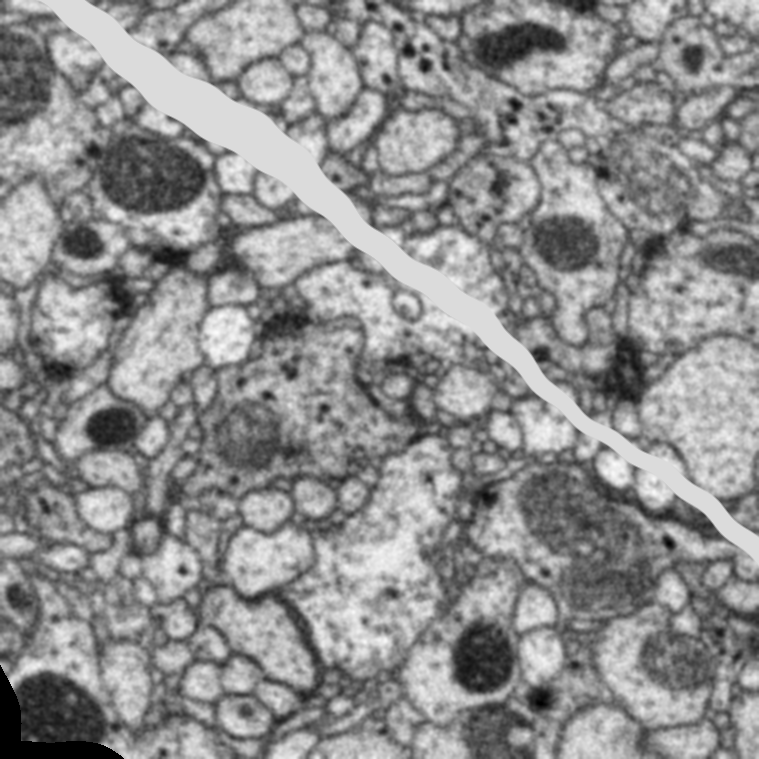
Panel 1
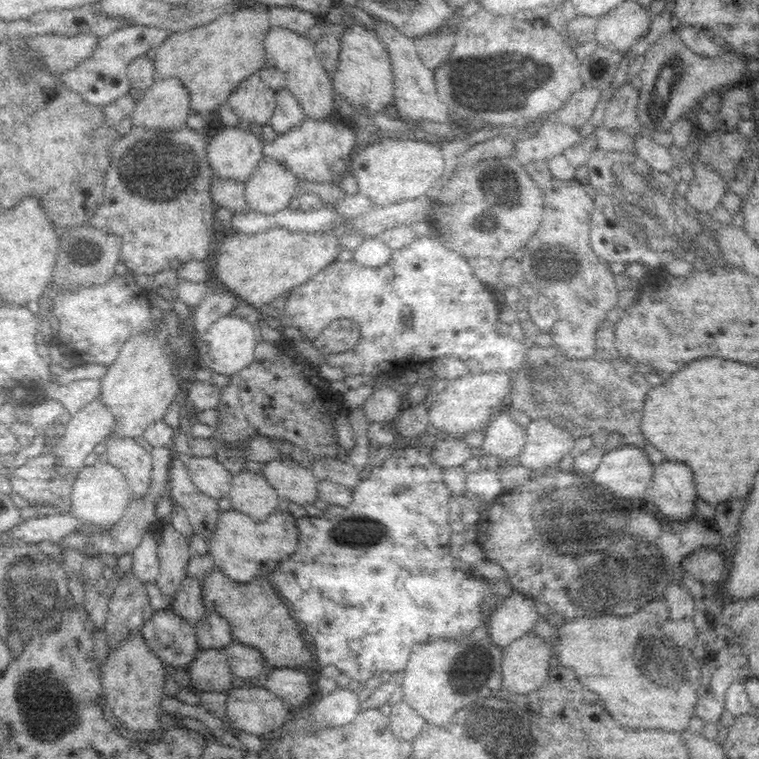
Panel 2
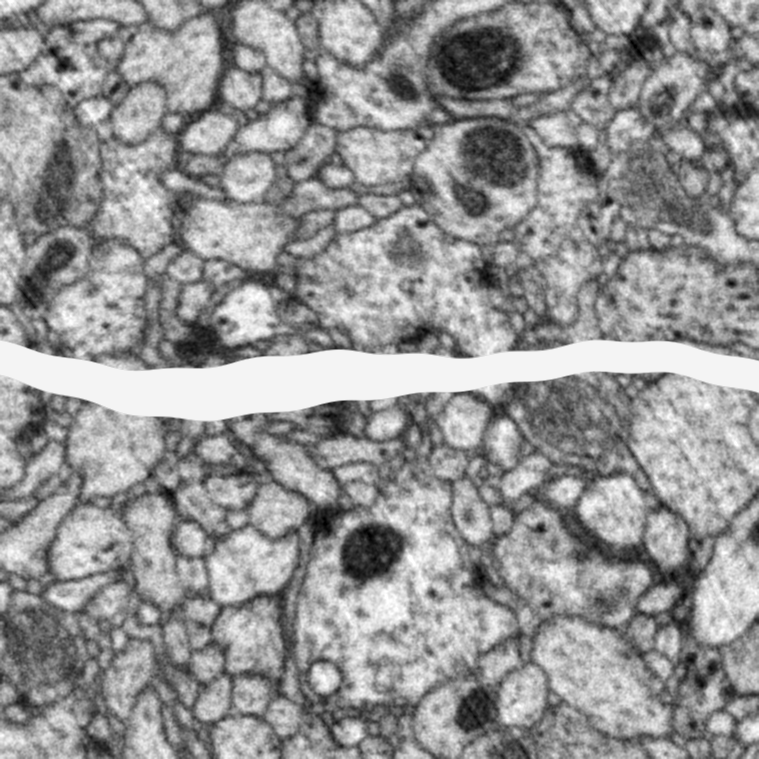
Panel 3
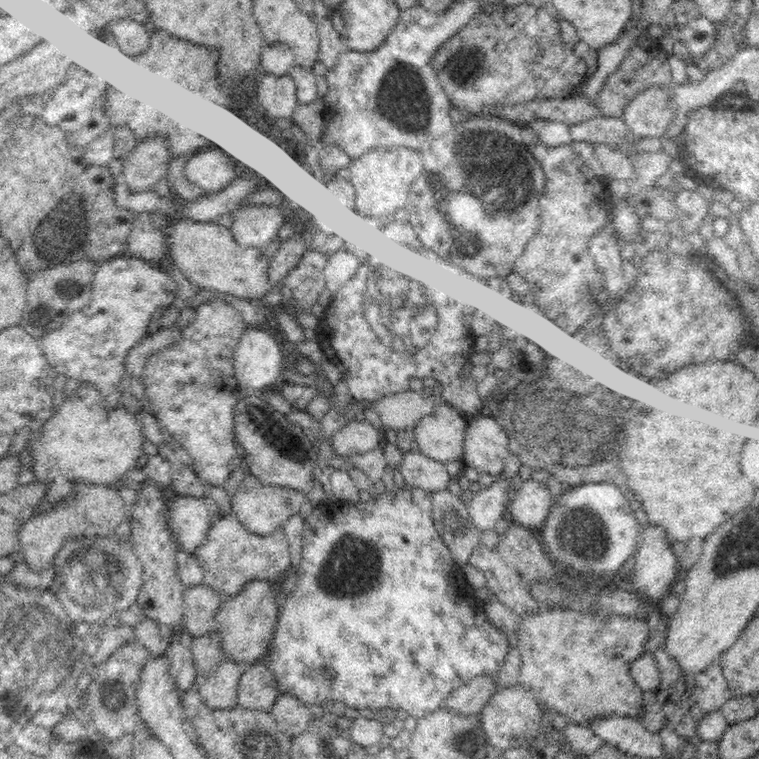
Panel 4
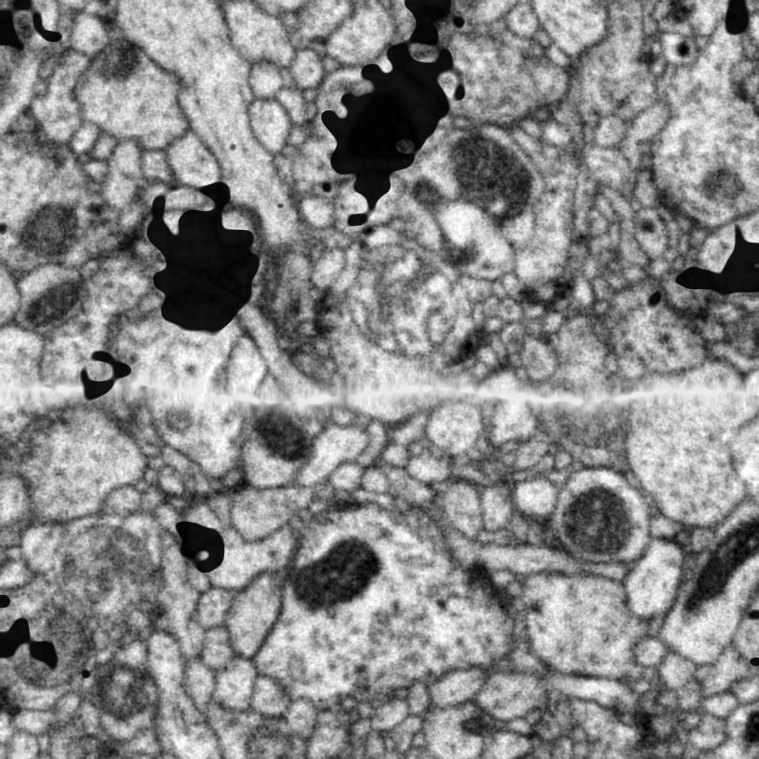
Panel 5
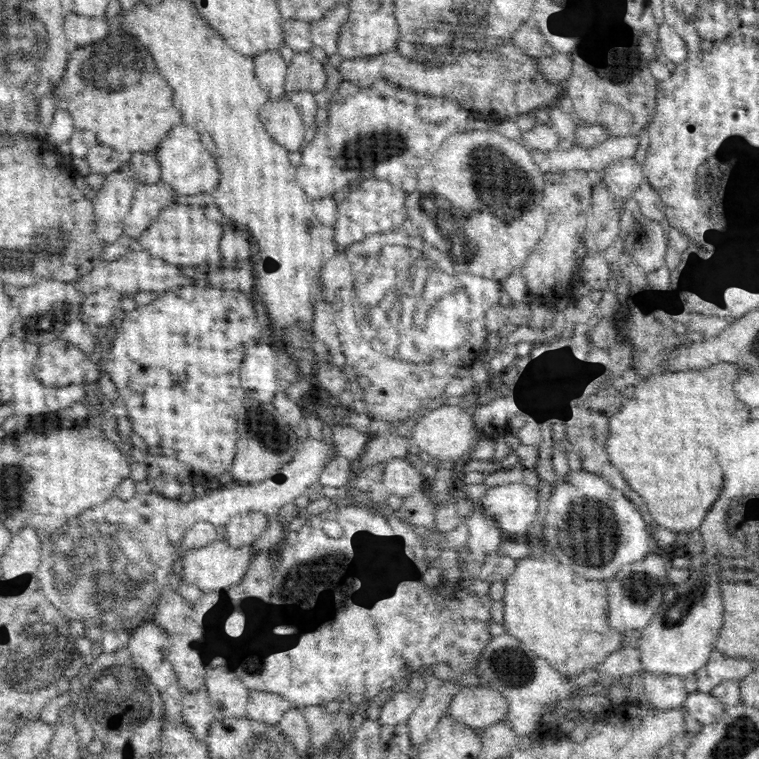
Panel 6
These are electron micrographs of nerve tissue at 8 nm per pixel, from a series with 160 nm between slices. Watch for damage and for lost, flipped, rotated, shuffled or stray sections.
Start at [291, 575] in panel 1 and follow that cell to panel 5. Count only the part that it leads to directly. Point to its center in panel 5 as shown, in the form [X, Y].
[232, 564]

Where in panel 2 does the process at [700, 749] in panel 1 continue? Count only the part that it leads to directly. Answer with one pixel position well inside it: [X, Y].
[572, 729]

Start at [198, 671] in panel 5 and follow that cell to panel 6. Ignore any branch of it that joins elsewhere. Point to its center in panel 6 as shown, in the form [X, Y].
[197, 712]

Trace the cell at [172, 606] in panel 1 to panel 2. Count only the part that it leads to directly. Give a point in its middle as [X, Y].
[188, 604]

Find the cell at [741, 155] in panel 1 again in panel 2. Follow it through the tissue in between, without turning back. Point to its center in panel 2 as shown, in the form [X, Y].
[708, 187]

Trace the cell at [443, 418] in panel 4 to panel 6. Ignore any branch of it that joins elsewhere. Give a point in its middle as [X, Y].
[448, 434]

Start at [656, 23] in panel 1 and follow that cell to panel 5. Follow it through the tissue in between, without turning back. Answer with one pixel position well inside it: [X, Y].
[574, 20]

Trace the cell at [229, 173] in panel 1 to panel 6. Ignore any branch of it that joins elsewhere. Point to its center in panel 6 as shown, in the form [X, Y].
[187, 165]

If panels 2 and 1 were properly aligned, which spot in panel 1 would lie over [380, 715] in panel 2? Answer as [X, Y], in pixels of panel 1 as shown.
[378, 729]

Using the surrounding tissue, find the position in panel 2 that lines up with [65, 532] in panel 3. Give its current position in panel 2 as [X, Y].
[72, 484]

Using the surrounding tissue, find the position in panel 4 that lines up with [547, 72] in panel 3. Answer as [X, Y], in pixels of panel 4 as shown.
[544, 73]

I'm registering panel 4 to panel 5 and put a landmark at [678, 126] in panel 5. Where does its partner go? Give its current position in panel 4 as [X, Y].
[694, 114]

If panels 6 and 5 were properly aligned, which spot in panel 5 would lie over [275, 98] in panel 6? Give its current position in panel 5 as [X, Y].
[267, 98]

